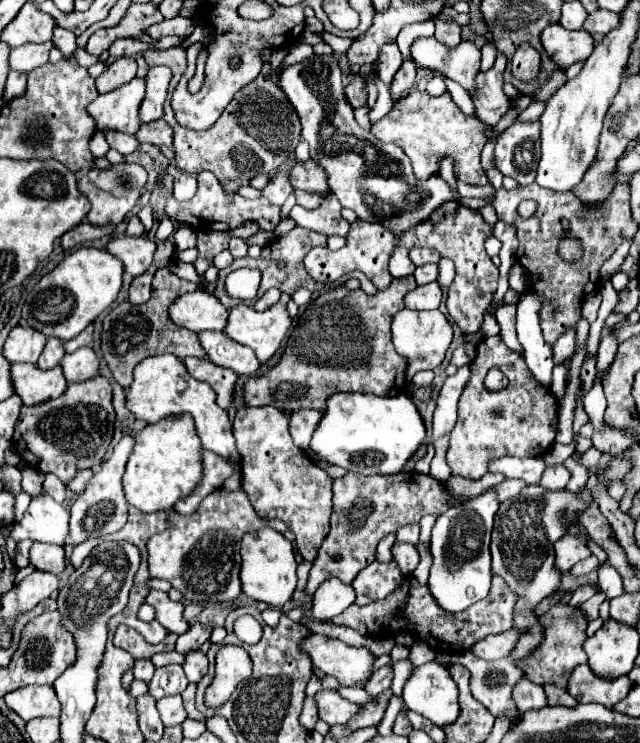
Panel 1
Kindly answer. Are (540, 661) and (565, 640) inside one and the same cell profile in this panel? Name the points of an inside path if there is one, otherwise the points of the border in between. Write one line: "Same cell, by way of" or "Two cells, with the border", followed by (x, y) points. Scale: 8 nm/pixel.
Same cell, by way of (558, 662)

